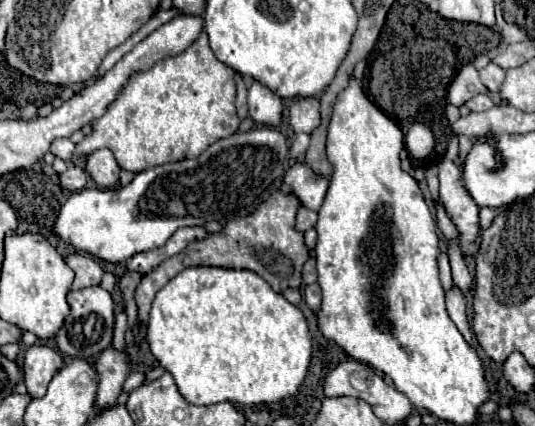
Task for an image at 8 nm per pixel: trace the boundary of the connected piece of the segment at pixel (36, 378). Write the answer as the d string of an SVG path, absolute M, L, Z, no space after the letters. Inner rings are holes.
M34 344L26 350L22 372L24 384L32 398L42 398L46 394L46 386L50 378L62 368L62 356L59 352L44 344Z

